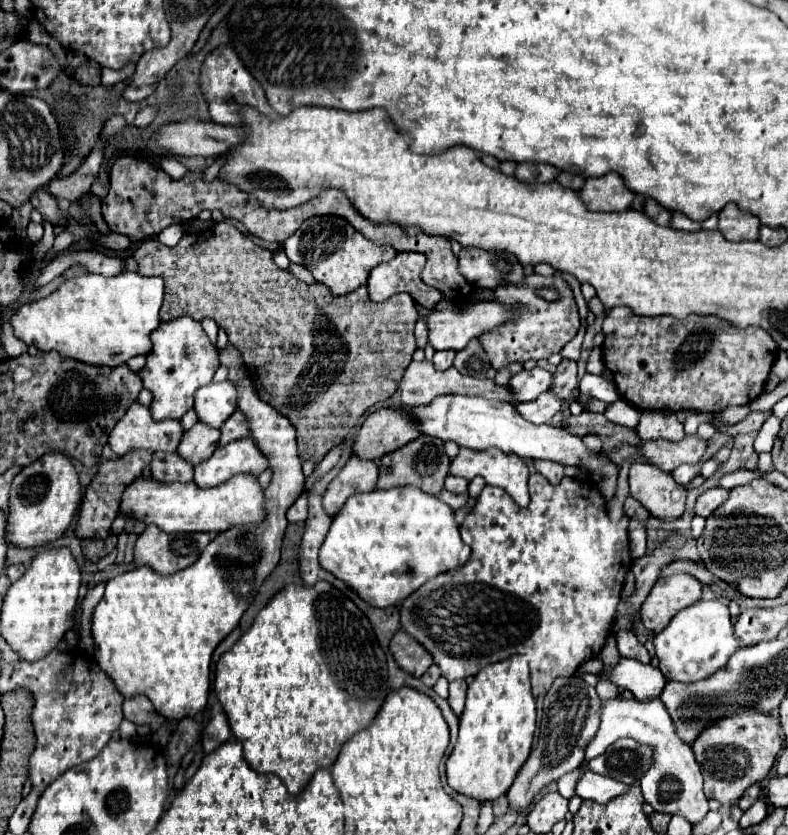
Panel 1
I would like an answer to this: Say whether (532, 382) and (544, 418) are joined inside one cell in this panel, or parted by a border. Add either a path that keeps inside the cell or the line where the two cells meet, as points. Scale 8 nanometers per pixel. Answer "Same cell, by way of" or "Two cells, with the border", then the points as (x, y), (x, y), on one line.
Two cells, with the border (516, 403), (519, 404), (521, 402), (535, 401), (540, 395), (542, 395), (542, 393), (551, 390)

